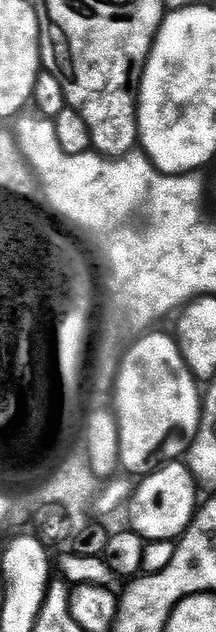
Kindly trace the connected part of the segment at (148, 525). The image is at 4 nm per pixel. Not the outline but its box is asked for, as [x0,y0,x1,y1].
[126,462,198,541]

